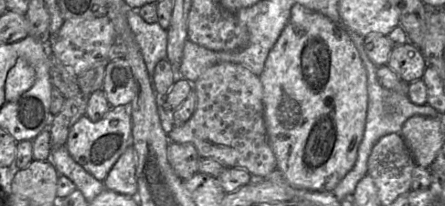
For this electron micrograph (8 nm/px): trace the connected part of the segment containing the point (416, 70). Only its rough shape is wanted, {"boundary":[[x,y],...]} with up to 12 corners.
{"boundary":[[407,41],[392,48],[387,65],[402,82],[422,78],[428,64]]}

